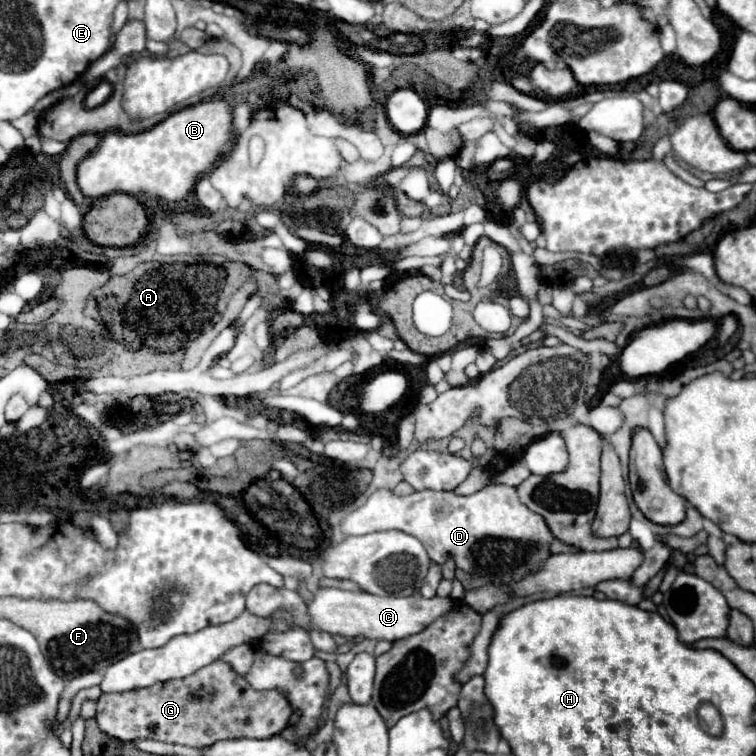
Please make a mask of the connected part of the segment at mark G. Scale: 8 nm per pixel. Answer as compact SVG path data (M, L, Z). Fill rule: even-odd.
M213 661L197 673L125 693L103 693L97 701L99 729L121 741L155 739L187 747L209 747L223 739L267 739L279 735L293 709L283 691L257 691L225 661Z

